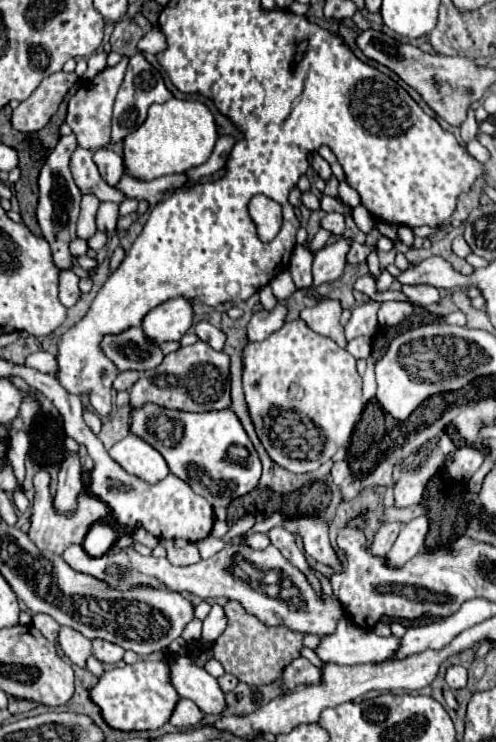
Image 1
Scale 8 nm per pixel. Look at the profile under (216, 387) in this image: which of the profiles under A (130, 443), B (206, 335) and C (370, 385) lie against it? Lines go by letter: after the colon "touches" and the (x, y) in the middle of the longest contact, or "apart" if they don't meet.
A: apart
B: touches (210, 345)
C: apart

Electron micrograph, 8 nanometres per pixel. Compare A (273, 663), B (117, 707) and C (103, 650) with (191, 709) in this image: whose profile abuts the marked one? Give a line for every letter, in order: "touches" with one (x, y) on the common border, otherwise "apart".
A: apart
B: touches (174, 709)
C: apart

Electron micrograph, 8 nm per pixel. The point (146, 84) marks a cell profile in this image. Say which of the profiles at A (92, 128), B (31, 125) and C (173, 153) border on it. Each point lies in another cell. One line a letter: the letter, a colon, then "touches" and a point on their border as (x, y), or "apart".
A: touches (114, 100)
B: apart
C: touches (146, 116)

